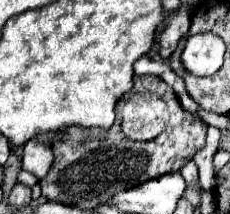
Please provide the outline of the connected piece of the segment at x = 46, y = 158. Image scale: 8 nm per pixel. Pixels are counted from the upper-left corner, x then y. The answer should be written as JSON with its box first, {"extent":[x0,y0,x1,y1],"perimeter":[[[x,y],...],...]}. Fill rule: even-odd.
{"extent":[22,140,52,178],"perimeter":[[[30,140],[24,146],[24,156],[22,156],[22,168],[26,172],[32,172],[38,178],[44,178],[46,172],[50,170],[52,164],[52,148],[44,146],[40,142]]]}

